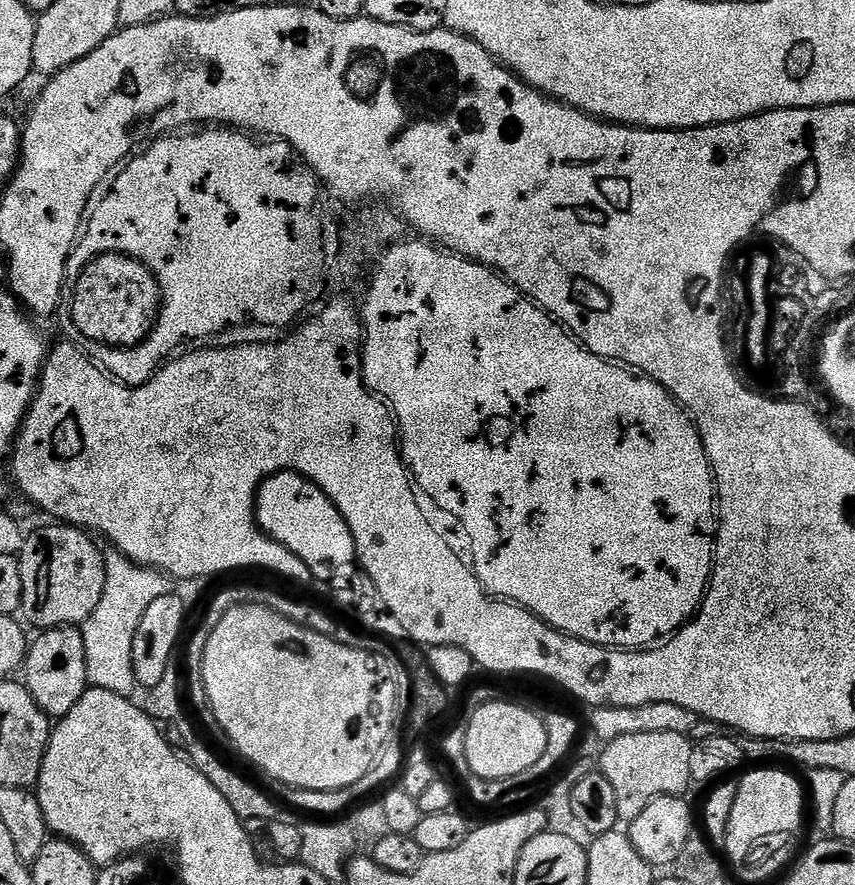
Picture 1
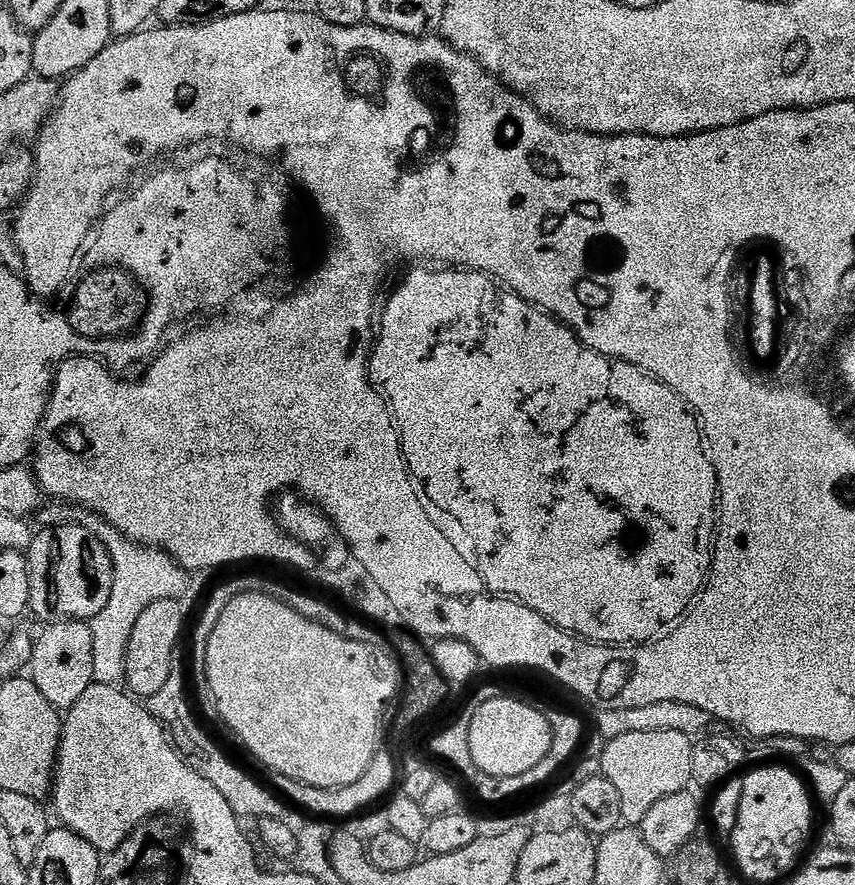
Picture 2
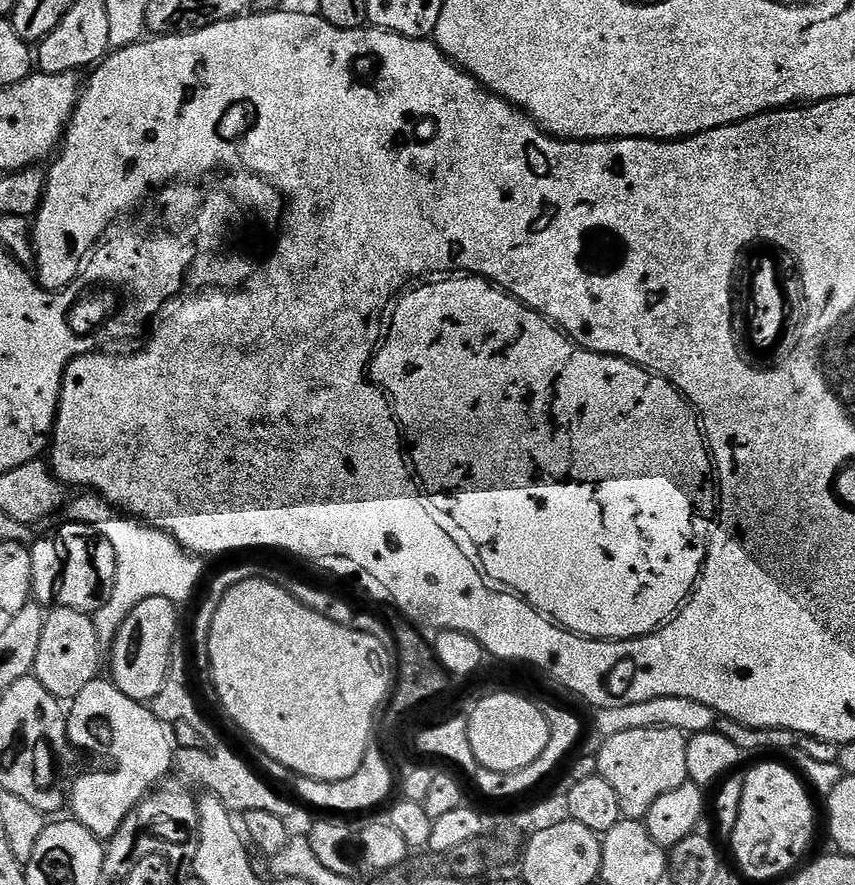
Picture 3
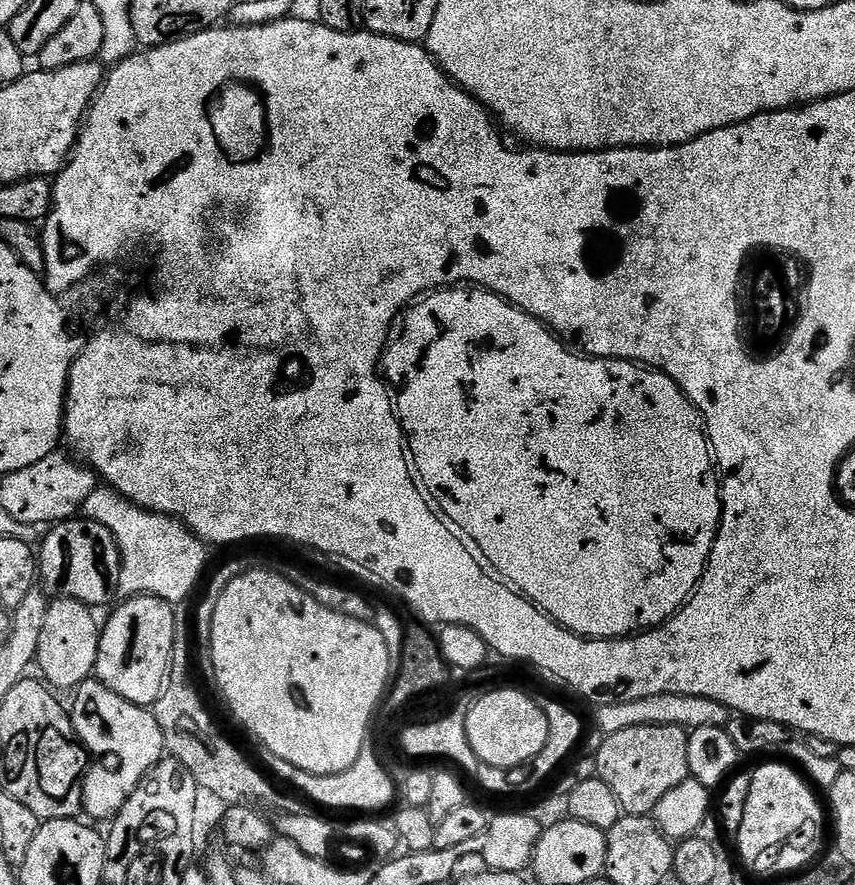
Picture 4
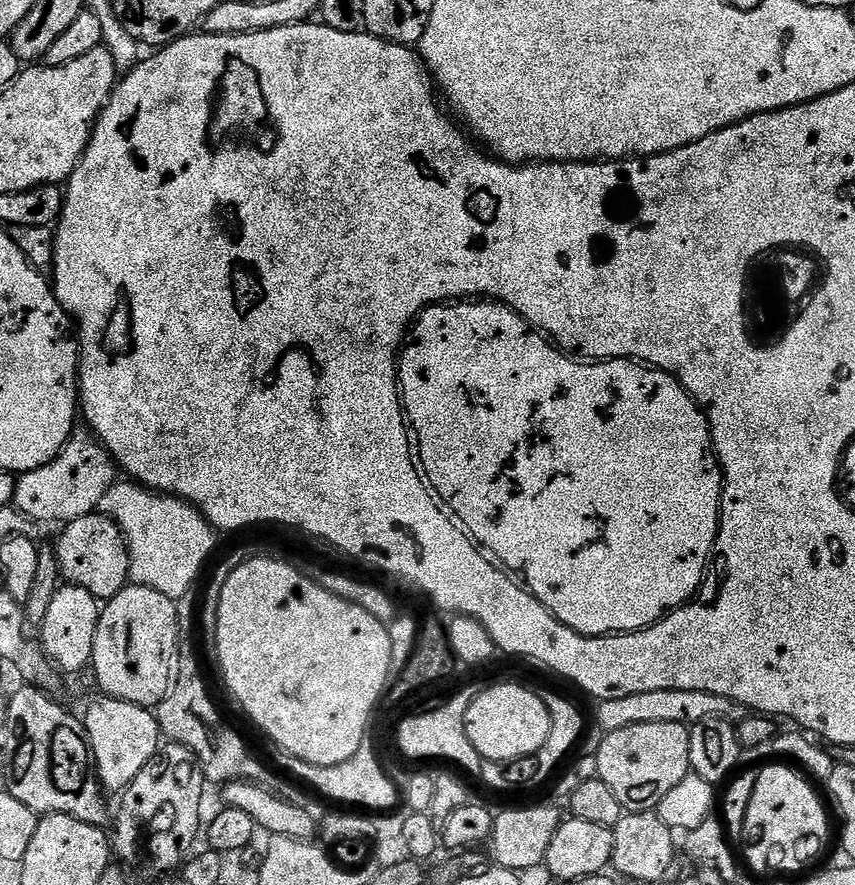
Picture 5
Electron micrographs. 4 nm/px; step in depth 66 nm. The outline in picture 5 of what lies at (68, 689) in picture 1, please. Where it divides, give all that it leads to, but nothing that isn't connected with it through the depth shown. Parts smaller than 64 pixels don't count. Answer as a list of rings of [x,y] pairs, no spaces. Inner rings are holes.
[[[65,583],[57,588],[54,599],[50,601],[46,618],[38,625],[39,643],[45,656],[61,673],[77,674],[92,662],[94,634],[100,620],[102,604],[90,590],[82,590],[77,584]]]

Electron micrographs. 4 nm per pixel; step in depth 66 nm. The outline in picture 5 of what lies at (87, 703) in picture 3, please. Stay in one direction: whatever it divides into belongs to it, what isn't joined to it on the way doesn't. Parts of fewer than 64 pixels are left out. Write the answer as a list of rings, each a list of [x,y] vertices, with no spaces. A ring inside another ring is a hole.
[[[93,695],[93,700],[84,708],[82,728],[86,733],[86,743],[94,761],[98,779],[109,793],[120,794],[134,782],[144,766],[157,759],[156,752],[162,745],[160,727],[155,715],[149,709],[122,702],[113,696]]]

